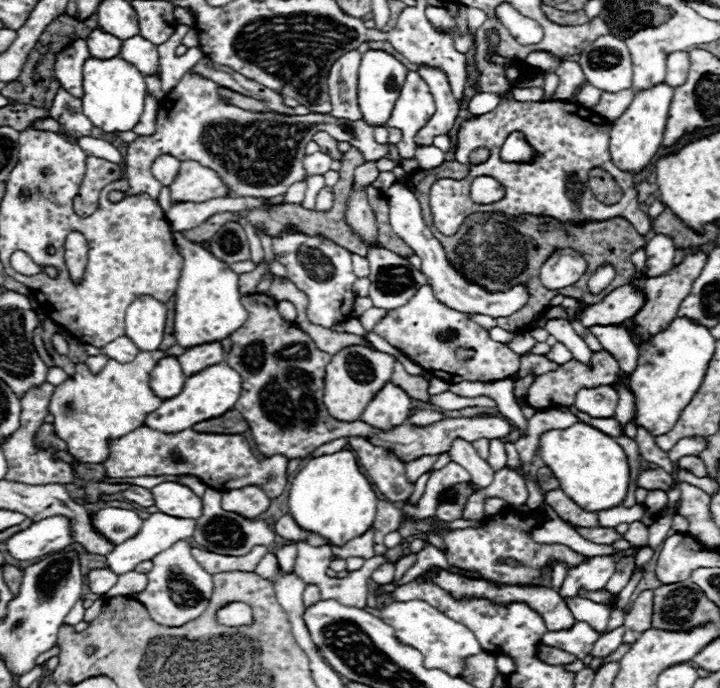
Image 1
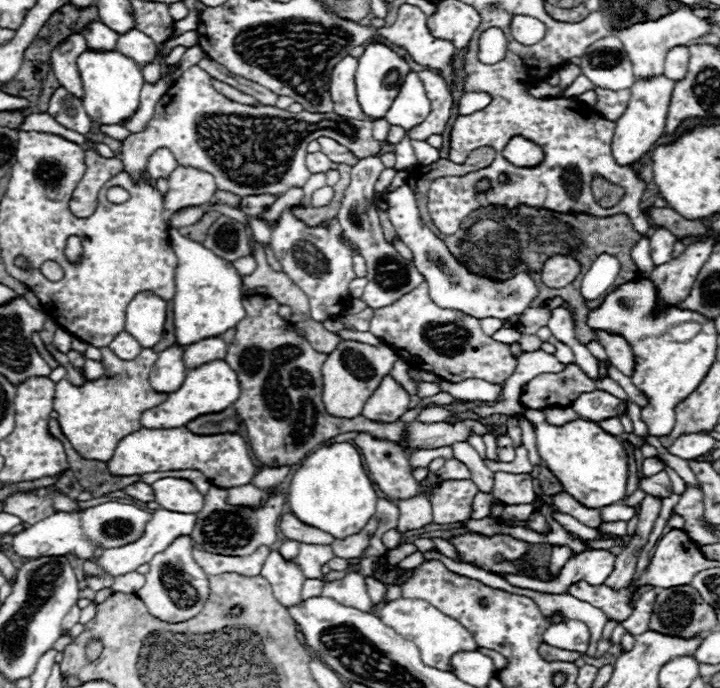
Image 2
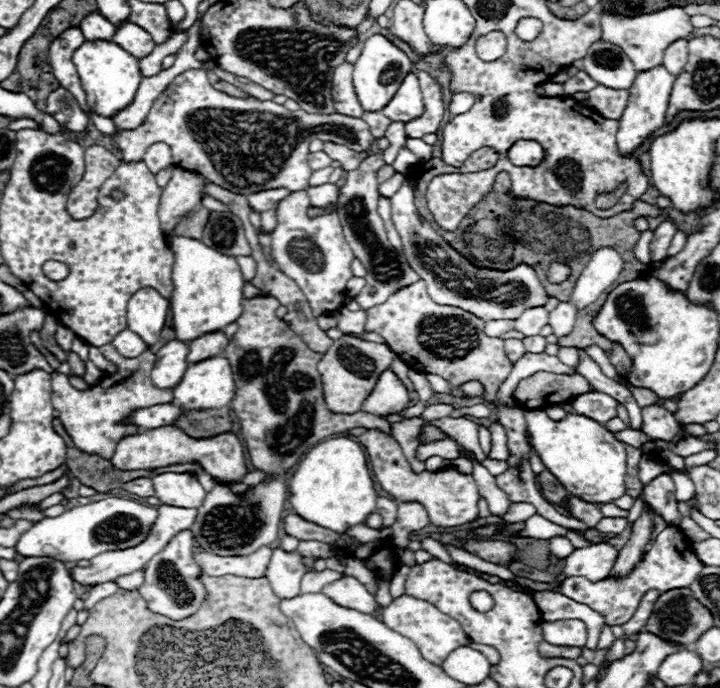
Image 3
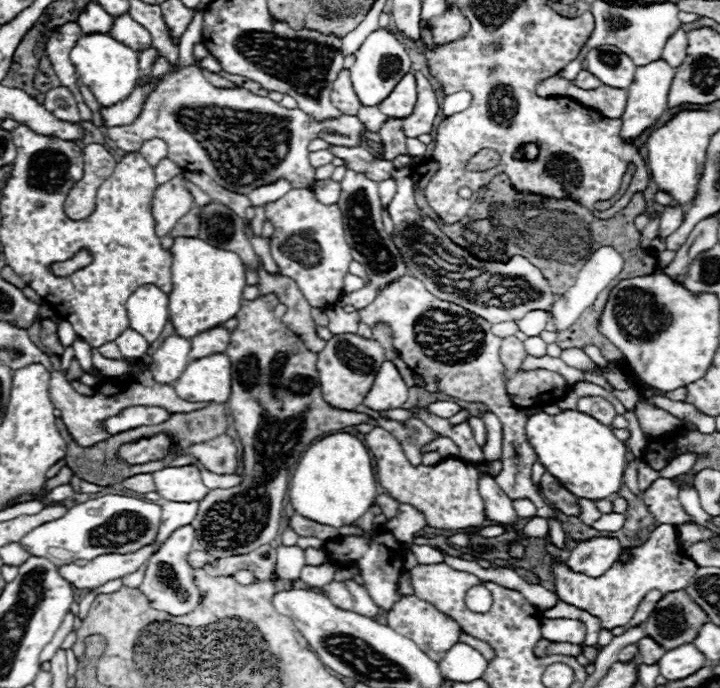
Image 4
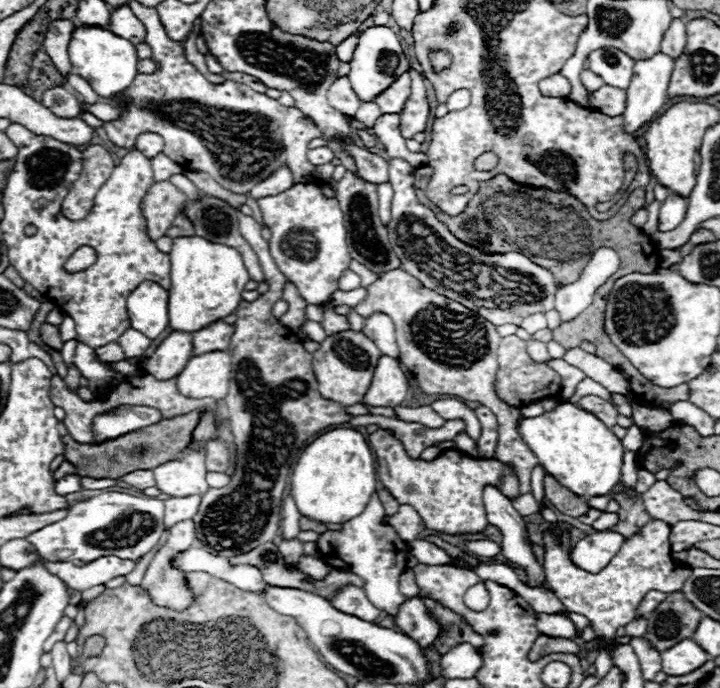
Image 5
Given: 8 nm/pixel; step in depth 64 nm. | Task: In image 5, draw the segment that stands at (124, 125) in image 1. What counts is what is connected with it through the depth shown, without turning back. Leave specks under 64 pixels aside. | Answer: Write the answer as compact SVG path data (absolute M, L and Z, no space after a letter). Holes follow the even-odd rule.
M76 26L68 50L70 50L72 72L82 76L92 86L92 90L104 100L112 100L116 94L130 88L132 80L138 74L138 68L136 68L138 56L136 56L134 44L112 34L110 30L104 30L98 26L90 26L90 28Z

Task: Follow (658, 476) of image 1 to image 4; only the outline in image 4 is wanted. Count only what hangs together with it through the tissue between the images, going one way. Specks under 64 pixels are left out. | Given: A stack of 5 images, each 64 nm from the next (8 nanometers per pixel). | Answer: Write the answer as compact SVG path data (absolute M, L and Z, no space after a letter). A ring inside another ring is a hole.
M658 478L642 492L642 500L652 512L652 516L662 524L680 526L690 520L678 502L678 486L670 478Z

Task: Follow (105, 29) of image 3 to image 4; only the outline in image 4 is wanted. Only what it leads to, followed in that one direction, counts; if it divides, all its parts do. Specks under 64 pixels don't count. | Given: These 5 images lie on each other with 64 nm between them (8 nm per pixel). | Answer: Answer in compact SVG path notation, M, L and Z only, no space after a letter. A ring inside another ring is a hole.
M92 2L78 16L78 24L84 34L96 34L96 32L108 34L112 30L114 20L112 20L112 16L108 16L108 12L104 12L104 8L100 8L98 2Z

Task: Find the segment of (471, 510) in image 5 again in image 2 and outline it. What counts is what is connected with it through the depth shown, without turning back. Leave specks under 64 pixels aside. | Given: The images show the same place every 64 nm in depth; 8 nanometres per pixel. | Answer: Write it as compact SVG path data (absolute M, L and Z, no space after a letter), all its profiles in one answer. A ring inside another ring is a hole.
M358 434L354 446L364 458L364 466L378 488L392 500L408 500L426 490L428 480L418 484L410 472L406 452L392 442L376 440L370 434ZM448 480L442 482L430 496L432 520L436 524L452 524L470 518L472 498L478 488L472 480Z

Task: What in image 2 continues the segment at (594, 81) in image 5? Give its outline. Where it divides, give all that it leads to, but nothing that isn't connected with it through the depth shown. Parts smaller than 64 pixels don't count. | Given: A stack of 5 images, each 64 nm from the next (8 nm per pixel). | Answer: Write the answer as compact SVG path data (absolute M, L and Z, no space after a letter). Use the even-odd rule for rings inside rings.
M582 74L580 78L576 78L576 82L574 82L574 84L572 84L564 94L566 94L566 98L574 98L574 100L576 100L582 92L586 92L586 90L590 90L590 88L592 88L590 80Z

